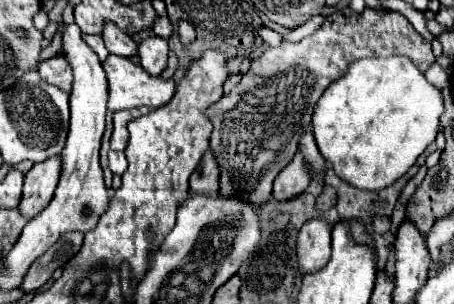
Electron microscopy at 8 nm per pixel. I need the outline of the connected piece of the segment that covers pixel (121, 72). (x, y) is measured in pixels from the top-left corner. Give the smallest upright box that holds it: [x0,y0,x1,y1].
[102,53,176,111]

